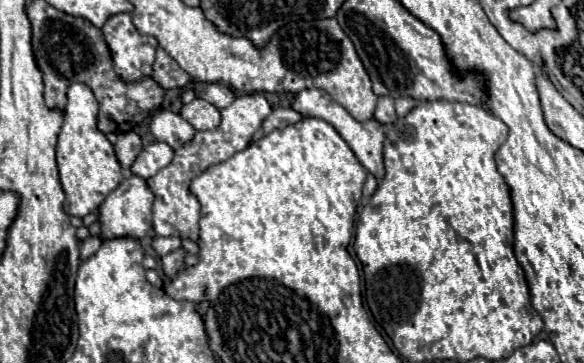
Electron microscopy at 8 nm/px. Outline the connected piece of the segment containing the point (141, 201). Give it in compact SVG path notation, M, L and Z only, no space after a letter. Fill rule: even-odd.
M130 175L100 205L100 217L98 217L102 223L100 237L104 239L104 237L130 235L134 239L142 239L146 231L152 227L152 203L154 203L154 191L150 189L148 181L144 177Z

